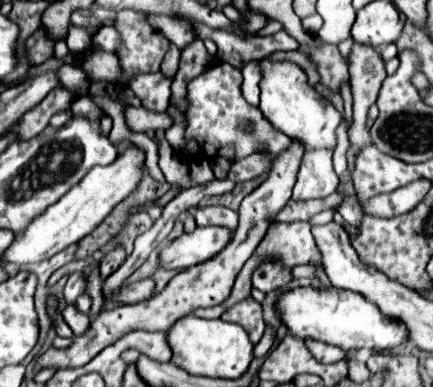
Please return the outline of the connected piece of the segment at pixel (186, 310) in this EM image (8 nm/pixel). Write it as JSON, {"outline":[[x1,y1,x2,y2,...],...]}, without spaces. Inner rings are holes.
{"outline":[[292,141,292,145,278,153,272,159,272,171,266,177,266,181,254,189,240,205,240,225,234,231,230,243,212,259,184,269,180,271,168,285,166,289,162,289,160,293,156,293,152,299,136,303,136,305,118,305,114,309,106,309,104,313,100,313,88,327,88,331,80,337,72,337,72,345,68,349,48,349,46,353,42,353,38,357,38,367,40,369,74,369,74,367,82,367,86,365,92,357,96,357,104,347,116,343,120,337,124,337,126,333,132,331,168,331,178,319,182,319,184,315,190,315,192,311,200,309,200,307,214,307,220,305,222,301,228,299,234,279,240,273,240,269,244,267,244,263,252,257,254,249,258,247,258,243,262,241,262,237,266,235,266,229,270,227,270,219,290,201,292,197,292,189,296,183,296,173,300,167,300,159,304,155,304,145,300,141]]}

